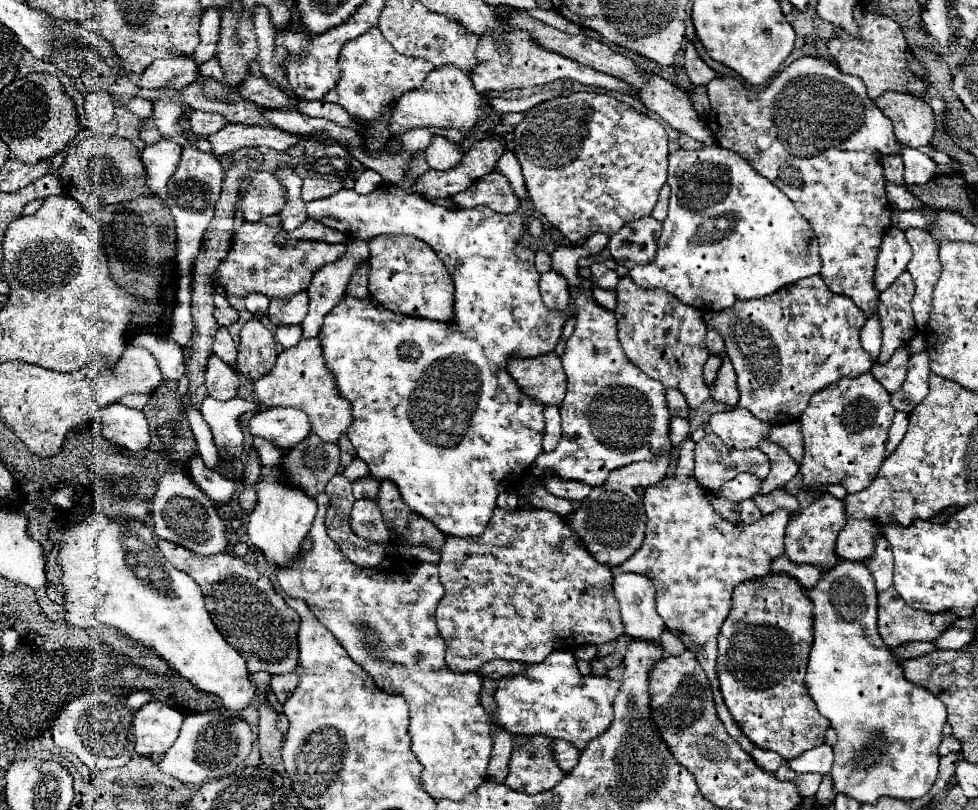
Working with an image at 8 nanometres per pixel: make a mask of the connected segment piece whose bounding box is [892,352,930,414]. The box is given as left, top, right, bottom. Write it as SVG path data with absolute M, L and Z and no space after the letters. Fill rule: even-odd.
M926 352L912 354L910 360L916 360L916 362L910 362L908 376L906 376L902 388L892 394L892 406L898 412L906 412L906 414L910 414L912 408L916 408L916 404L920 404L926 398L928 376L930 376L930 368L928 368L930 360L928 360ZM918 360L922 360L922 362L918 362Z

